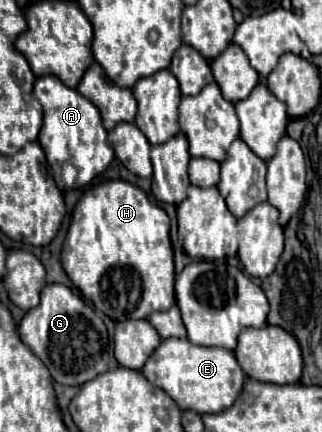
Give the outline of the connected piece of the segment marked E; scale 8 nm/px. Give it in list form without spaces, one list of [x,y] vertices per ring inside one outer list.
[[[188,338],[162,340],[152,358],[144,364],[142,374],[154,386],[160,386],[180,406],[180,410],[196,410],[198,414],[226,410],[238,398],[244,384],[244,372],[230,350],[196,346]]]

